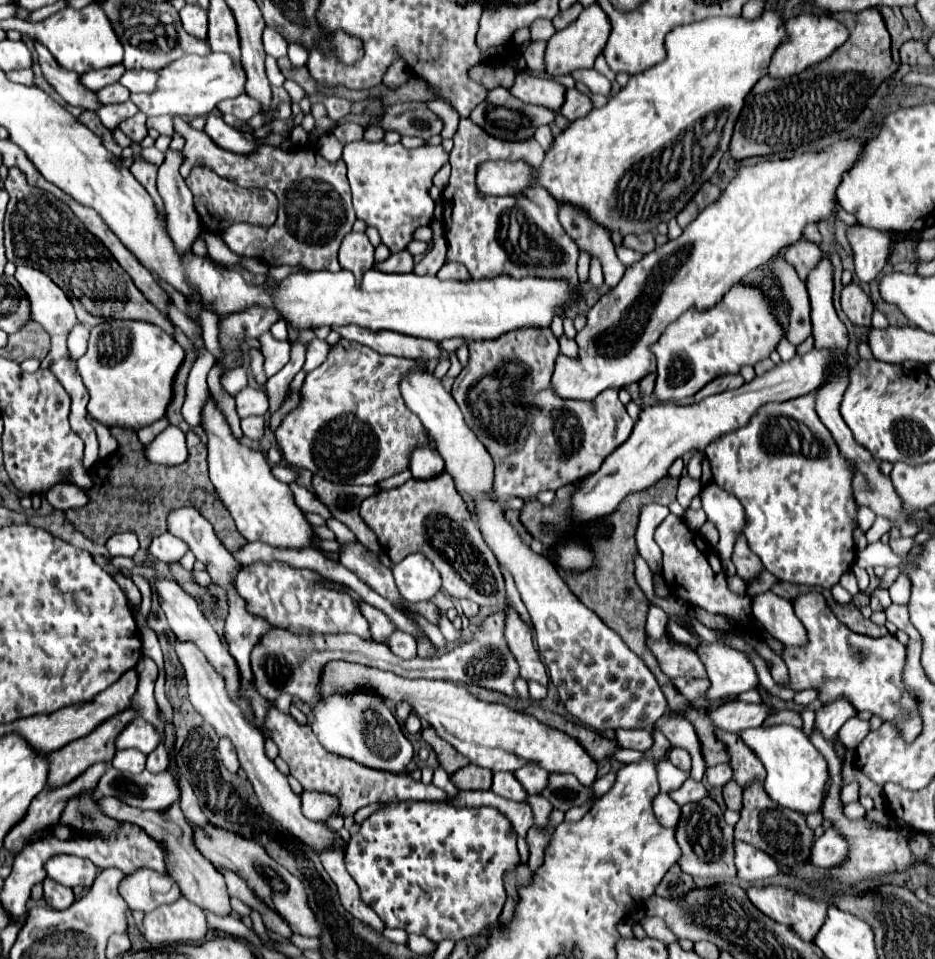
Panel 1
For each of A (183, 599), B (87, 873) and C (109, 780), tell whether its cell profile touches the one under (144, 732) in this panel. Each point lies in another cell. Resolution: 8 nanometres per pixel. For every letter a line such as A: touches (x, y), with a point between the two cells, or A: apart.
A: apart
B: apart
C: apart

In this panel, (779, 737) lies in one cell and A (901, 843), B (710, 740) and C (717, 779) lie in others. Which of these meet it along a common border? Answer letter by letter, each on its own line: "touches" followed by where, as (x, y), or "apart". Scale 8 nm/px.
A: touches (820, 754)
B: apart
C: apart

